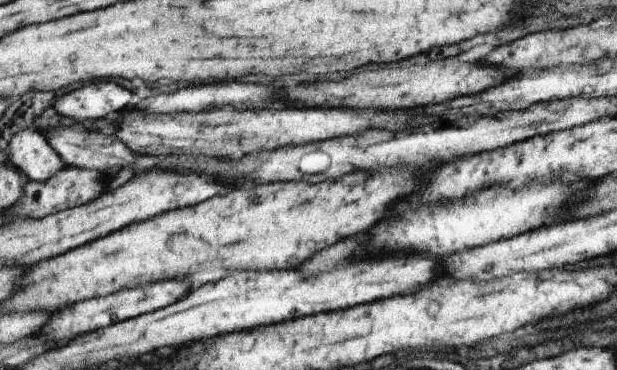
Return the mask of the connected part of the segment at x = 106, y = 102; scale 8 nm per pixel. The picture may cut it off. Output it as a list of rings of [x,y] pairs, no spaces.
[[[93,81],[57,97],[52,107],[59,116],[89,124],[127,109],[125,105],[129,101],[131,93],[123,87],[117,87],[113,81]]]

